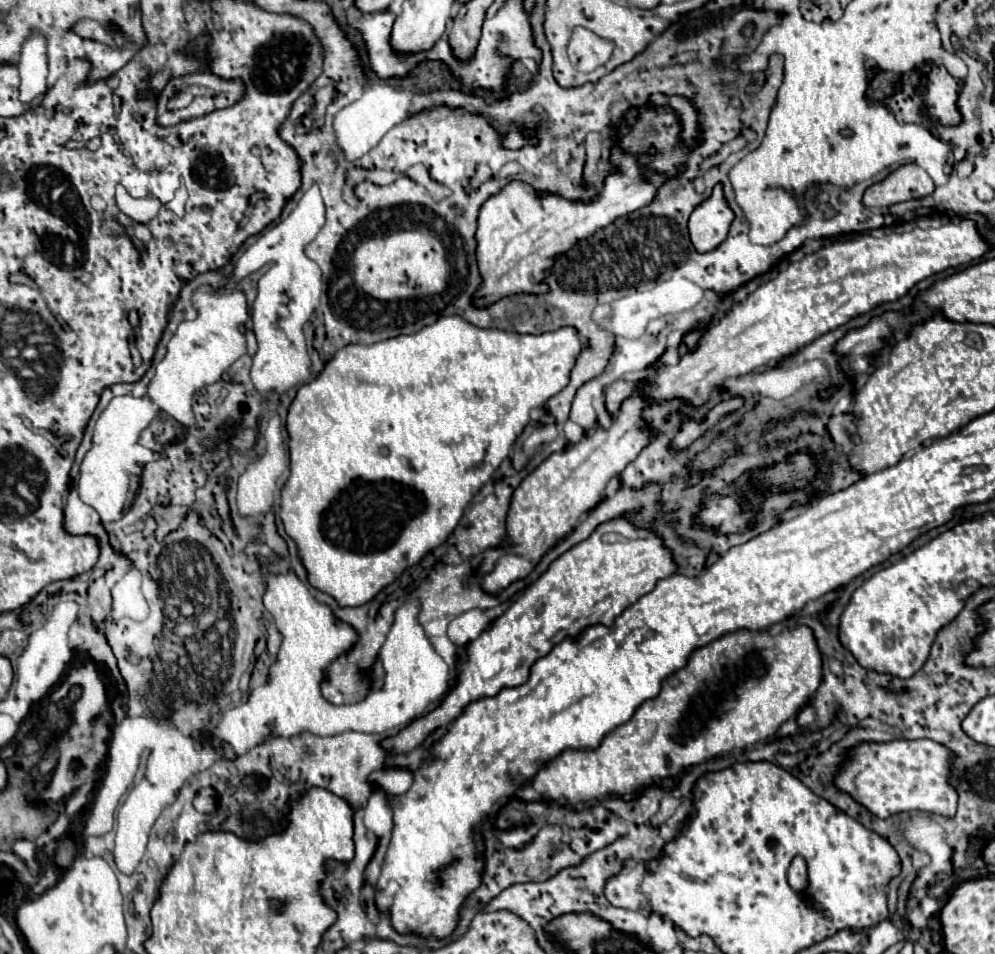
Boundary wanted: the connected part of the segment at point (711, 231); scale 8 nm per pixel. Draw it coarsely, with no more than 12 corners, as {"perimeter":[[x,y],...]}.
{"perimeter":[[722,185],[690,215],[688,229],[700,253],[726,239],[734,213]]}

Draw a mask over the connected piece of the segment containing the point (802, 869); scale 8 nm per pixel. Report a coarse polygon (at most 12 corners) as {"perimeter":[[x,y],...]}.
{"perimeter":[[798,855],[788,869],[788,883],[806,889],[806,861]]}

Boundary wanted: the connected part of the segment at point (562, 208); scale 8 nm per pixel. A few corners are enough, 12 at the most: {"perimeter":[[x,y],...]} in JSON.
{"perimeter":[[612,149],[592,203],[512,181],[478,217],[476,305],[544,293],[558,253],[654,199]]}

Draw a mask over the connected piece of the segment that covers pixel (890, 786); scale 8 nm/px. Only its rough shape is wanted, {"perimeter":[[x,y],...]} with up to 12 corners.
{"perimeter":[[862,743],[836,777],[876,817],[952,817],[952,753]]}

